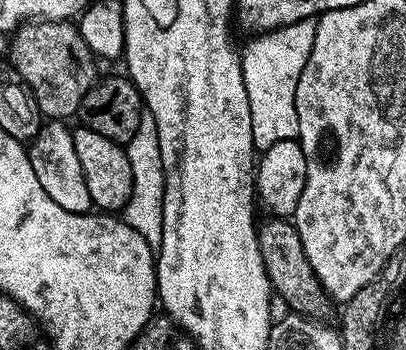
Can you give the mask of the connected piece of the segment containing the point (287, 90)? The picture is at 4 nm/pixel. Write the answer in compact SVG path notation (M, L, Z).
M310 18L307 20L300 20L298 24L288 24L282 28L274 28L271 32L263 32L252 37L246 48L241 52L241 69L243 70L243 82L247 90L247 102L251 102L251 130L253 131L253 146L254 149L264 150L275 146L275 142L287 142L288 140L297 140L299 134L299 118L295 110L295 90L299 82L299 74L303 74L303 66L307 66L307 58L311 54L311 50L315 46L315 34L317 33L317 20Z

